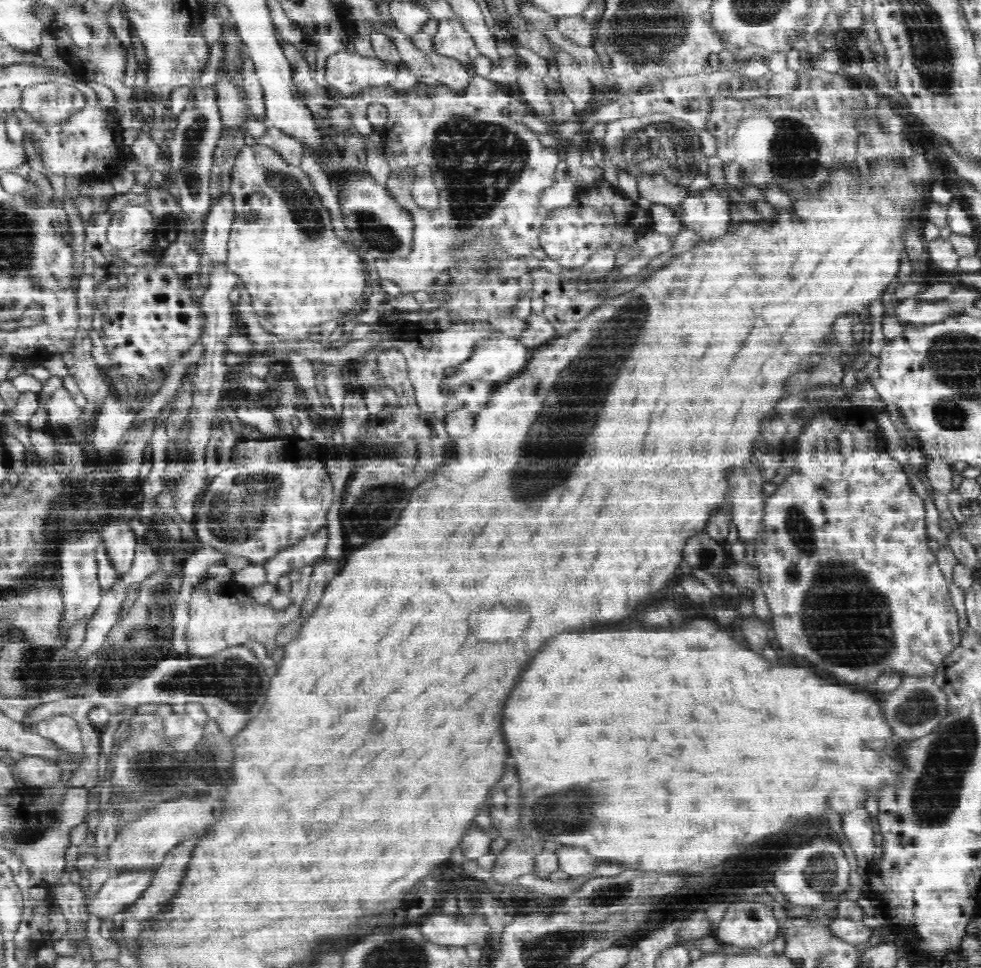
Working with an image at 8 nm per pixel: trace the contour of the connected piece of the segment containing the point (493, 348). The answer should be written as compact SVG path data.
M494 336L486 342L482 342L474 356L458 368L458 372L452 376L449 372L450 386L456 386L458 382L464 382L464 378L488 378L490 382L502 382L510 380L520 374L528 364L528 352L524 345L514 337Z

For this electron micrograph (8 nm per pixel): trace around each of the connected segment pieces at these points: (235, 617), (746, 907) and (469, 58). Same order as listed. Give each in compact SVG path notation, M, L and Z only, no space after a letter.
M301 566L288 572L289 577L292 578L290 592L294 592L294 598L286 608L280 610L268 604L258 604L251 596L246 596L242 592L238 592L236 596L220 592L220 600L218 600L218 592L196 588L191 597L190 618L186 628L189 639L188 652L194 656L208 657L226 648L242 645L245 640L254 639L264 642L271 655L277 647L276 640L280 627L302 614L303 605L309 596L311 572L311 566Z
M746 896L742 902L734 900L734 904L730 904L726 909L722 921L715 929L714 936L723 944L738 944L738 946L746 946L746 948L756 946L756 951L760 950L762 944L773 941L781 931L781 924L775 917L774 904L764 904L760 900L764 900L764 898L748 900L748 896Z
M439 20L438 32L434 34L434 52L472 63L479 50L460 20Z

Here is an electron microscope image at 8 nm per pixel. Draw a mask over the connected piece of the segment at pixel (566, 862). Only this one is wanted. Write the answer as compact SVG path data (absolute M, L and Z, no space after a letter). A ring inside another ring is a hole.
M562 846L562 848L556 850L556 858L558 858L560 870L566 872L572 880L582 878L582 876L592 876L592 874L596 874L604 866L604 862L600 862L594 856L590 856L582 848Z

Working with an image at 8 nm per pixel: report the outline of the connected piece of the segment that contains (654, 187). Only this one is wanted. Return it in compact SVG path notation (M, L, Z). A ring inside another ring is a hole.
M649 175L636 177L636 190L640 197L647 198L655 204L664 205L670 212L678 210L679 202L685 198L678 186L662 181L662 178L652 178Z

